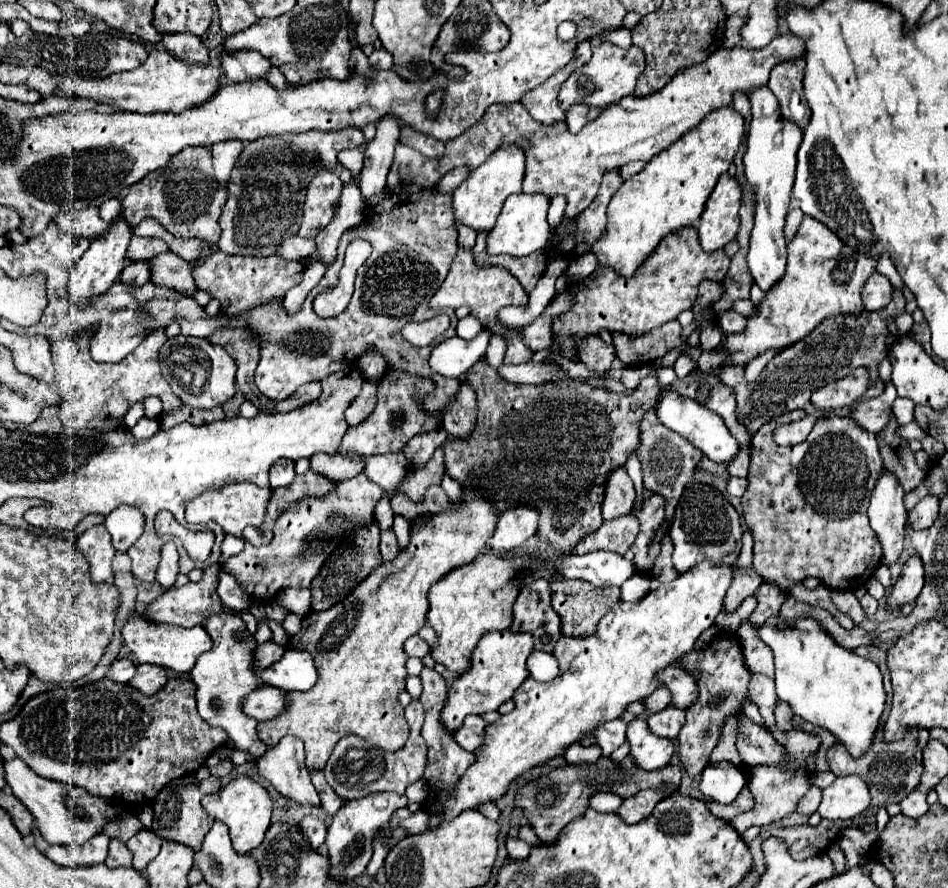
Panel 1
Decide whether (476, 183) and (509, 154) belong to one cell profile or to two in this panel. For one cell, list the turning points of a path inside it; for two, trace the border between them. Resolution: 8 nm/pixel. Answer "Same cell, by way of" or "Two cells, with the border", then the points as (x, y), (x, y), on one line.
Same cell, by way of (475, 180)

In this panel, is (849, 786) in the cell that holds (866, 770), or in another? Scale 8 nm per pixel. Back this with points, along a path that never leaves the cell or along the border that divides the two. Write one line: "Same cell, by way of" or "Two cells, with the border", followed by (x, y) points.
Two cells, with the border (837, 777), (858, 776), (868, 786), (871, 795), (871, 805), (860, 816), (857, 816), (857, 818), (853, 819)

